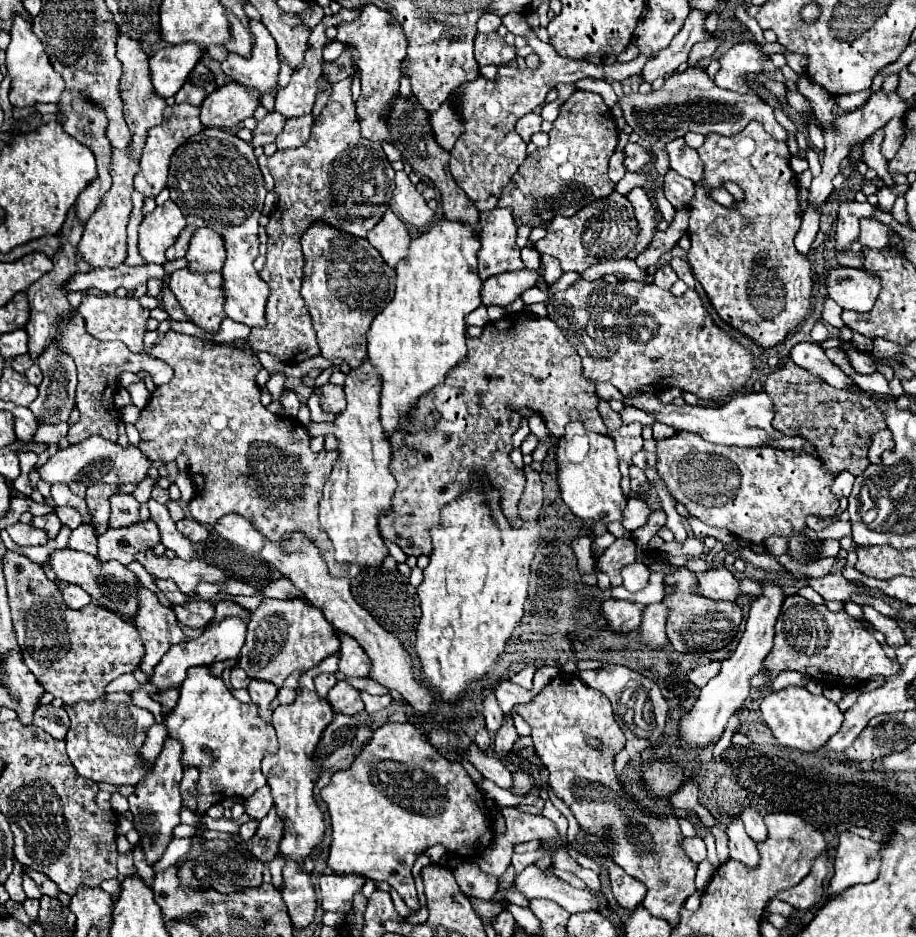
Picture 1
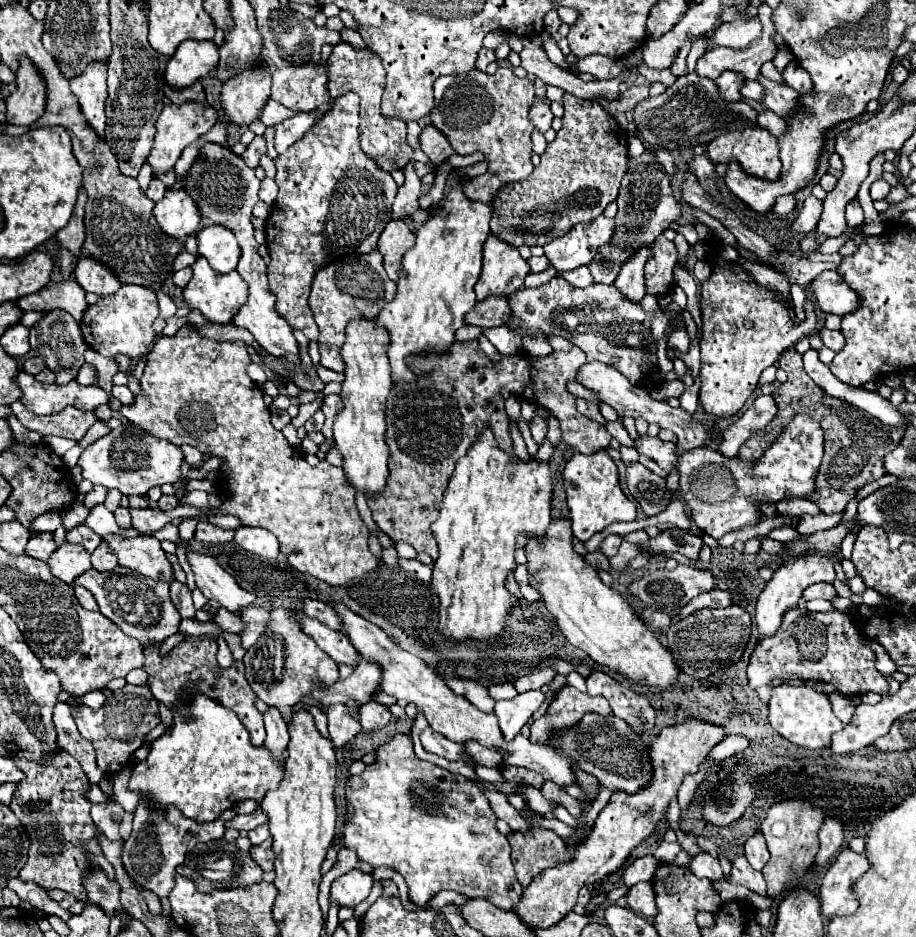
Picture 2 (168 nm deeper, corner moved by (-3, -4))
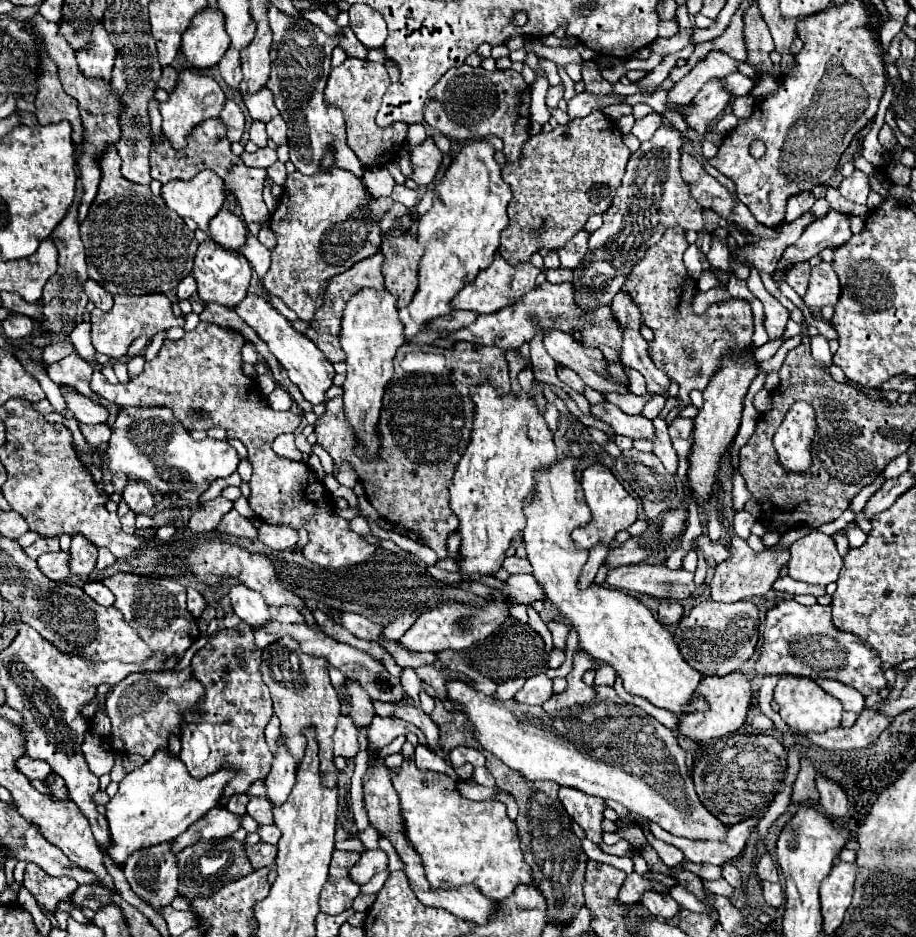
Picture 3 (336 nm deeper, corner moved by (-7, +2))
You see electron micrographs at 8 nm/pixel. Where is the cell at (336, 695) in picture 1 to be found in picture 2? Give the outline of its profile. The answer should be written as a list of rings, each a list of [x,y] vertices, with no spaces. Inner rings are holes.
[[[337,703],[327,709],[329,719],[329,735],[335,747],[343,747],[349,739],[353,739],[361,731],[361,723],[357,717],[351,715],[349,707],[343,703]]]

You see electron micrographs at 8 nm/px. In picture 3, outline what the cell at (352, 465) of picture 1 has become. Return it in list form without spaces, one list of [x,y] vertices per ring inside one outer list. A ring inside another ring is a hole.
[[[359,289],[345,305],[343,319],[341,319],[341,335],[339,343],[345,351],[347,359],[347,379],[343,383],[345,395],[345,413],[349,417],[351,427],[355,429],[357,439],[363,443],[357,447],[359,457],[377,457],[379,441],[375,425],[379,421],[381,411],[381,399],[385,393],[385,385],[393,377],[393,357],[397,349],[405,343],[403,323],[397,315],[397,297],[389,293],[387,289]]]

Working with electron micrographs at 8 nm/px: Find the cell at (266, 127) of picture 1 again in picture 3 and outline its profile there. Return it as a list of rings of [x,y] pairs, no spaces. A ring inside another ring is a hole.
[[[265,147],[265,149],[259,149],[257,153],[247,153],[245,151],[241,155],[241,159],[243,159],[243,163],[247,167],[263,167],[263,169],[267,169],[267,167],[271,167],[277,161],[277,153],[275,153],[275,149]]]

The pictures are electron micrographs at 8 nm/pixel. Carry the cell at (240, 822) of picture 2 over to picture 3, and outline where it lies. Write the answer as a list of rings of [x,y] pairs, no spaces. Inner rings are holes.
[[[211,809],[205,817],[201,817],[201,821],[197,821],[197,825],[191,825],[185,833],[181,833],[181,837],[175,837],[171,841],[171,851],[179,853],[185,847],[201,841],[201,839],[219,839],[219,837],[229,837],[231,833],[237,831],[239,825],[239,815],[229,813],[227,809]]]

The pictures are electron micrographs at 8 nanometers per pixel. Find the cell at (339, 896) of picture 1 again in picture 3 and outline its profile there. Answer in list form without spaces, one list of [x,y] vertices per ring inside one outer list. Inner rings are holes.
[[[367,849],[361,853],[361,859],[351,867],[351,877],[355,883],[359,885],[365,885],[367,881],[371,881],[371,877],[377,873],[377,871],[385,871],[387,869],[387,853],[381,851],[381,849]]]

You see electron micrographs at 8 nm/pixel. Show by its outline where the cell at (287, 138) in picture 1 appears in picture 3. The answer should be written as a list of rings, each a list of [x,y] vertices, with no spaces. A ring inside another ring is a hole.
[[[273,117],[269,123],[267,123],[267,135],[273,143],[277,145],[285,145],[287,143],[287,125],[285,121],[281,121],[281,117]]]

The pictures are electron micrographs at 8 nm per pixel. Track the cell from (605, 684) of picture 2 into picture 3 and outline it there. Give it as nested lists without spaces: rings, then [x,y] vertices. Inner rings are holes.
[[[601,667],[595,671],[595,685],[613,685],[615,681],[615,671],[611,667]]]

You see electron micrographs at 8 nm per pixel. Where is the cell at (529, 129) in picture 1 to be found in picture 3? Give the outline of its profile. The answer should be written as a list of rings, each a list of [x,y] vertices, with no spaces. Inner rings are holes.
[[[563,83],[557,85],[557,87],[549,87],[549,91],[547,91],[547,107],[549,107],[549,111],[557,107],[559,99],[563,99],[563,91],[565,91]]]

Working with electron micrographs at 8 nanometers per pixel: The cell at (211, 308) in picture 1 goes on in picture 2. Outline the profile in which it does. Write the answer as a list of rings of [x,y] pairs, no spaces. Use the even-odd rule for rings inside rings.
[[[197,257],[197,261],[193,263],[193,277],[183,289],[183,299],[191,309],[201,311],[207,321],[227,325],[227,323],[231,323],[233,315],[239,311],[241,303],[245,303],[245,291],[247,291],[245,281],[241,279],[241,275],[237,271],[231,271],[227,275],[217,275],[205,259]]]

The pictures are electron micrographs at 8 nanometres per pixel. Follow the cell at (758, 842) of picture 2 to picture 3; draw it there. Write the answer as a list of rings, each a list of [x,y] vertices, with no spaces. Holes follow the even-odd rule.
[[[765,853],[763,857],[761,857],[761,863],[759,863],[759,877],[763,879],[763,881],[779,881],[779,873],[777,873],[777,865],[775,865],[775,861],[771,859],[771,855],[769,853]]]

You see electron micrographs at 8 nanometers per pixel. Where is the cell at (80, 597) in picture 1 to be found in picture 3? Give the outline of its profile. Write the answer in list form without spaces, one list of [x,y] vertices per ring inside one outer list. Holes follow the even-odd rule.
[[[89,581],[89,583],[85,583],[85,585],[83,585],[83,591],[85,591],[93,601],[97,601],[97,603],[101,603],[101,605],[105,605],[105,607],[113,605],[113,601],[115,601],[113,593],[111,593],[103,583],[99,583],[99,581]]]

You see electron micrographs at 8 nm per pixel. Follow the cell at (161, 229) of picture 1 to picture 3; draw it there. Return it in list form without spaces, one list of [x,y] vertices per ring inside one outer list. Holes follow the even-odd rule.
[[[205,169],[189,181],[169,181],[161,189],[167,207],[177,211],[183,219],[193,219],[207,231],[207,223],[225,203],[223,181],[217,173]]]

